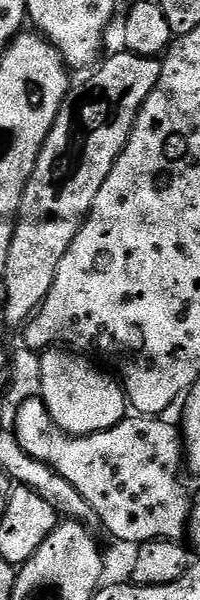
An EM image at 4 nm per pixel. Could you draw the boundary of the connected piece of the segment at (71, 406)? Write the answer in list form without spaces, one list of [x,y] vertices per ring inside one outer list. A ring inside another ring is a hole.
[[[48,349],[41,356],[41,393],[40,397],[45,401],[45,407],[49,415],[53,417],[57,425],[66,434],[91,435],[104,429],[115,427],[128,413],[128,400],[126,392],[121,384],[110,377],[107,380],[100,372],[96,371],[90,364],[86,363],[81,356],[70,354],[64,349]]]

